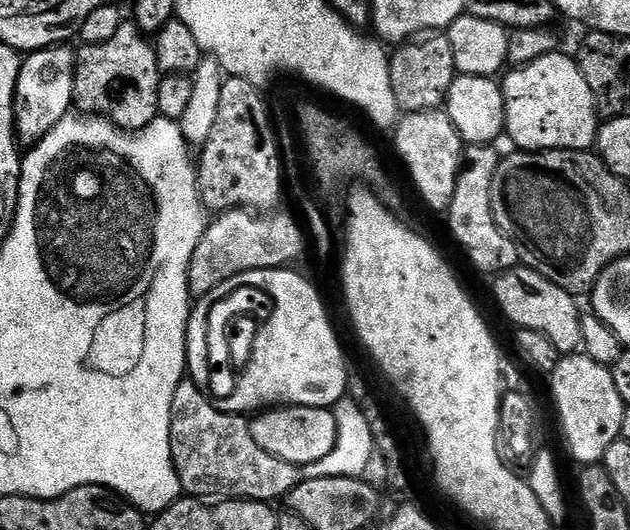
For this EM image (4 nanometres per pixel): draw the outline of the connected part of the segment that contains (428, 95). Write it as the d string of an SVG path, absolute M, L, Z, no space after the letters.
M443 30L419 31L403 40L388 60L394 101L401 112L435 111L445 106L450 85L457 77L450 41Z

